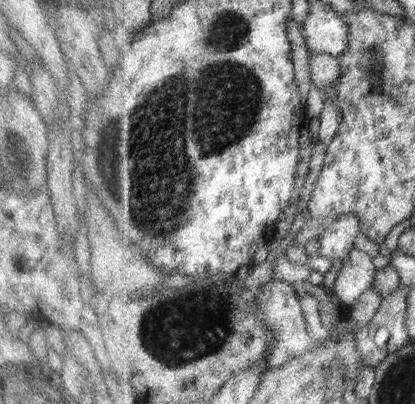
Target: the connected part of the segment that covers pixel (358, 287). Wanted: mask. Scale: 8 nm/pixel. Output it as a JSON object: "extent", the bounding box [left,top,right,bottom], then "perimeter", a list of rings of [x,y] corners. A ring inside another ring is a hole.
{"extent":[331,249,377,307],"perimeter":[[[357,249],[339,261],[337,268],[339,274],[331,293],[339,304],[351,307],[371,289],[377,268],[373,264],[373,257]]]}

